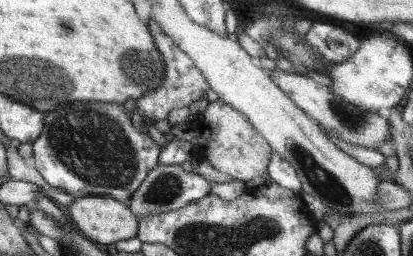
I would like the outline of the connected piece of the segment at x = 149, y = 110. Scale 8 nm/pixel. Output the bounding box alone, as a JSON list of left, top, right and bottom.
[136,18,210,122]

